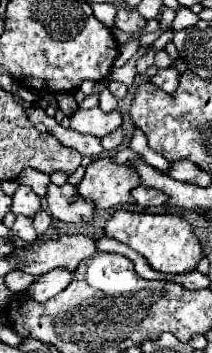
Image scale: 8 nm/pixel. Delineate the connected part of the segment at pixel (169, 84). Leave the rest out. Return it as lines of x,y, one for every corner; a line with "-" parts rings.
174,66
160,68
158,74
156,74
154,78
150,78
152,84
156,84
158,88
162,88
162,90
168,92
168,94
176,92
176,88
178,88
178,80
180,80
180,72
178,72

